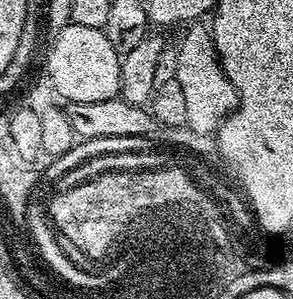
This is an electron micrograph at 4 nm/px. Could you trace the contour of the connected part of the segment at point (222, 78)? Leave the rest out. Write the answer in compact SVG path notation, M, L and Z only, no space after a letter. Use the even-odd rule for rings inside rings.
M192 23L184 30L180 42L174 45L177 59L176 80L182 87L186 99L187 128L196 133L215 134L224 120L236 109L236 88L220 66L218 51L214 47L211 28L204 29L200 23Z

